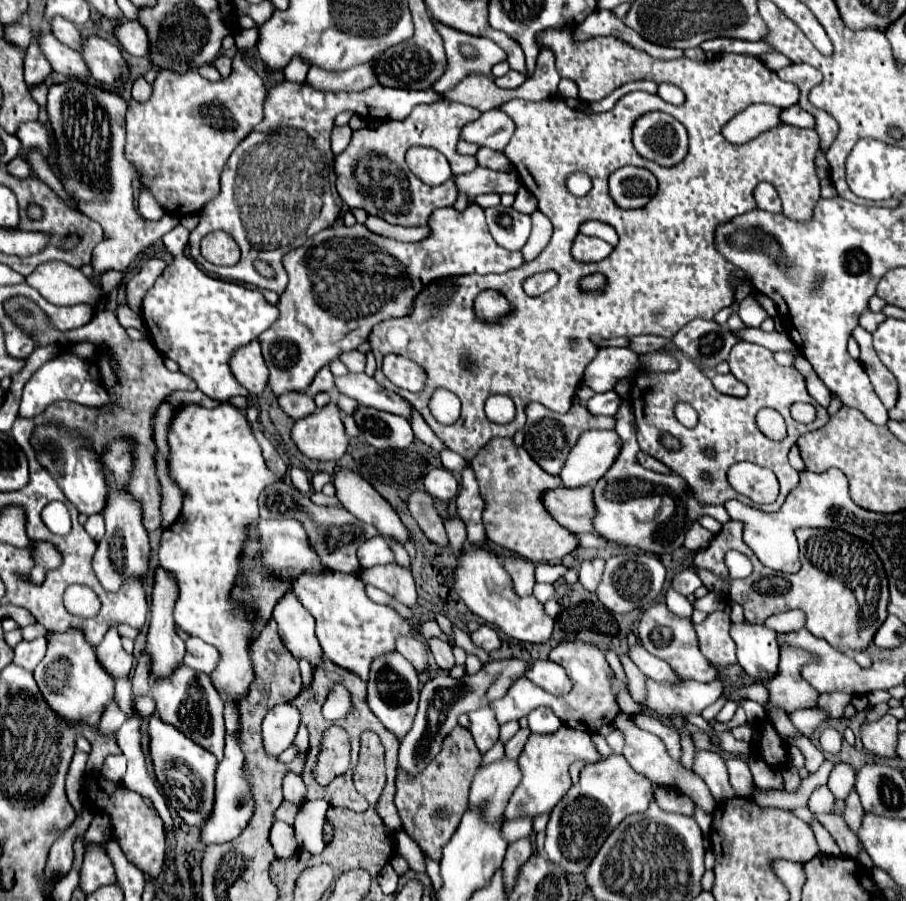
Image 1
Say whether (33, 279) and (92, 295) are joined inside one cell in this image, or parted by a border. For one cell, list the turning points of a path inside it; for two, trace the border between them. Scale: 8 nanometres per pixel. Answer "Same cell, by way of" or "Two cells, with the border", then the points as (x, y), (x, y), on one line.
Same cell, by way of (62, 292)

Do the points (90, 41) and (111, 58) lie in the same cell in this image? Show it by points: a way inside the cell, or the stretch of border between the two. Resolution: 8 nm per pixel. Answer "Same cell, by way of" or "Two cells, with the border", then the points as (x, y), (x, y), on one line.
Same cell, by way of (102, 48)

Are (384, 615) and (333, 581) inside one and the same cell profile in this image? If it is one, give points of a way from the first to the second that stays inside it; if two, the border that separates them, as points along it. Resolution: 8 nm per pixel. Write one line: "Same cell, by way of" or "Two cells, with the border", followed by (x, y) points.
Same cell, by way of (376, 608)

